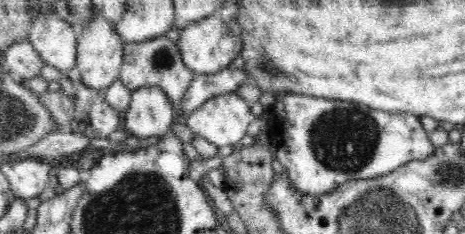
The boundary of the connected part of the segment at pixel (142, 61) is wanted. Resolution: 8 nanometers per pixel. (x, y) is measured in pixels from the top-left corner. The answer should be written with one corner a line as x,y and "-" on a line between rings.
171,34
141,42
124,44
124,61
121,65
119,81
131,92
141,88
160,88
172,102
175,118
182,113
182,95
189,91
196,75
186,67
180,48

